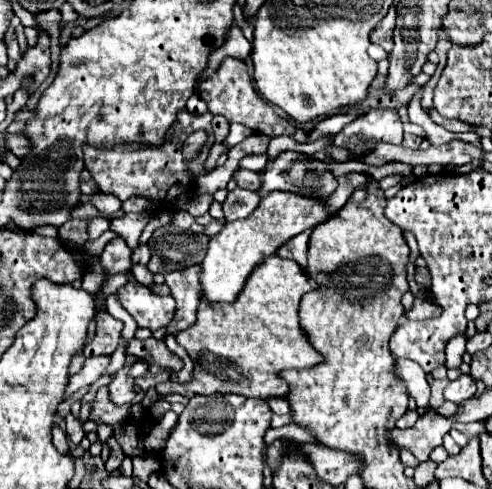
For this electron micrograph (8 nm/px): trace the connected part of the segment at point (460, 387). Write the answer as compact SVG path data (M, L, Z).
M461 375L459 379L451 381L445 387L445 399L453 401L453 403L461 403L465 399L471 399L475 393L475 379L471 375Z

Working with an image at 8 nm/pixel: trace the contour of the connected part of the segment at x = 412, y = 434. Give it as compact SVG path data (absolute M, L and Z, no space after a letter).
M427 411L425 417L423 417L423 423L419 419L419 423L415 423L413 427L409 429L393 429L389 439L391 443L399 445L401 449L407 447L413 451L413 455L419 459L419 461L427 461L429 459L429 453L435 445L441 445L441 437L445 433L445 429L439 425L439 417L437 413L433 411Z

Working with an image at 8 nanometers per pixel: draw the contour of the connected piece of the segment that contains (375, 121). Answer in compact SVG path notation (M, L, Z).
M371 109L339 131L339 147L355 151L355 157L369 153L381 141L401 145L403 127L397 109Z

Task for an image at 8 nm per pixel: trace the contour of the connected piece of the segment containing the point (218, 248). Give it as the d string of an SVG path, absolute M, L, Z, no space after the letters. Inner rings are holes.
M347 173L335 179L337 179L337 189L327 199L303 197L303 195L283 193L283 191L269 193L261 197L257 209L249 217L233 221L233 223L225 223L225 227L211 237L207 255L201 263L203 265L203 271L201 271L203 297L207 297L209 301L227 301L227 303L235 301L237 293L243 289L245 279L249 277L253 267L263 261L265 255L275 253L275 249L283 245L287 239L291 239L295 233L311 229L327 221L329 217L333 217L335 211L339 211L349 201L355 189L365 189L371 181L367 173Z

